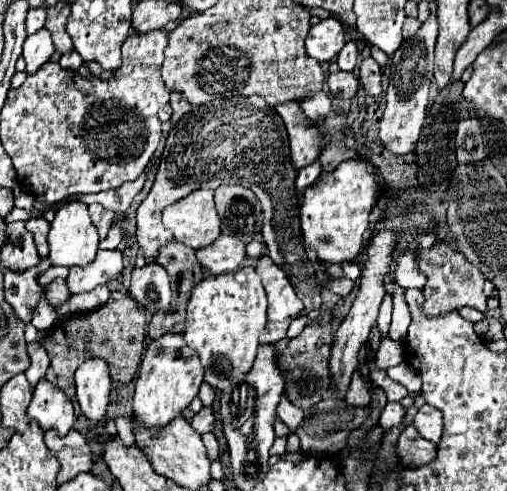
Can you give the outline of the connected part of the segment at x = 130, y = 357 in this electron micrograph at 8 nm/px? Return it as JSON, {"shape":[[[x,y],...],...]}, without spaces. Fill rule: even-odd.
{"shape":[[[113,291],[109,301],[95,311],[59,319],[47,331],[47,335],[39,339],[41,347],[49,353],[49,359],[51,359],[45,379],[57,385],[67,397],[73,399],[75,397],[75,379],[73,379],[75,369],[91,357],[101,357],[109,365],[113,383],[119,383],[119,385],[129,383],[135,377],[141,363],[145,323],[147,323],[145,309],[141,309],[129,295],[123,295],[119,291]]]}

